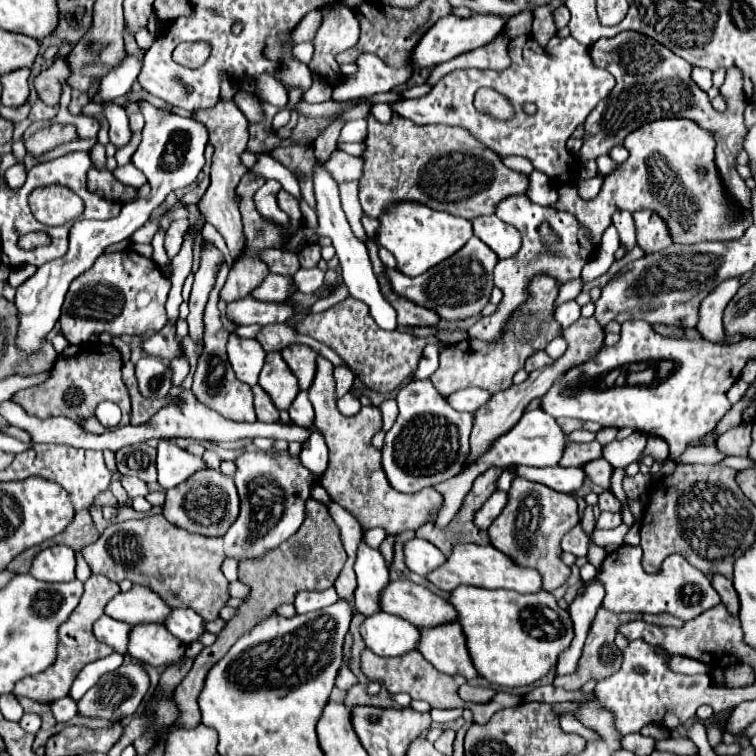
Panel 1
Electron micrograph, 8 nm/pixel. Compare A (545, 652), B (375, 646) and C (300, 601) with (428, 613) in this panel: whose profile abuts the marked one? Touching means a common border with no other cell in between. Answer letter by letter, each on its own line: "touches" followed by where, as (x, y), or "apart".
A: touches (453, 608)
B: touches (400, 617)
C: apart

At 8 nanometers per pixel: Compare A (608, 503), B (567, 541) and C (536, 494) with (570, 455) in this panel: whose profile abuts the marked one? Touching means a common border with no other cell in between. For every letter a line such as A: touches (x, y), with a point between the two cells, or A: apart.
A: apart
B: apart
C: apart

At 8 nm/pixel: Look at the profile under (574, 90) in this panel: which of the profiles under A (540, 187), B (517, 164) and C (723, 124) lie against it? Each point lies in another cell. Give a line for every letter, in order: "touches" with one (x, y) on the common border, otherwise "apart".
A: touches (546, 175)
B: touches (522, 157)
C: touches (607, 72)

